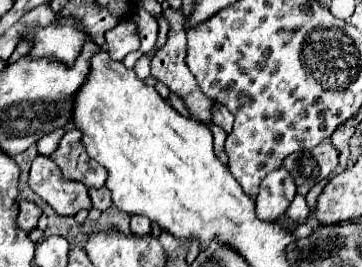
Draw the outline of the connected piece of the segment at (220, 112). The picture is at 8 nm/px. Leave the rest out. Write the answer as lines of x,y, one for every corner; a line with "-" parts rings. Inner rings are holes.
215,106
215,124
217,126
221,126
227,134
231,132
231,128
233,128
233,116
231,116
231,112
225,108
225,106

